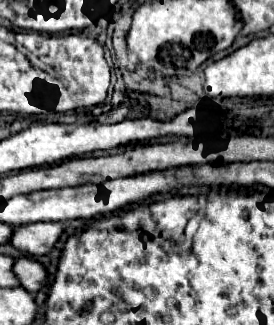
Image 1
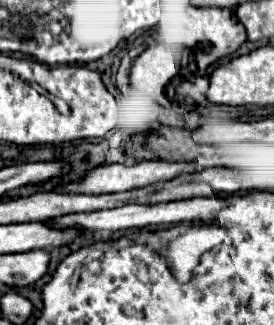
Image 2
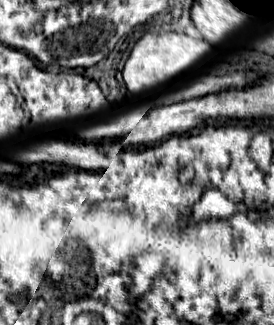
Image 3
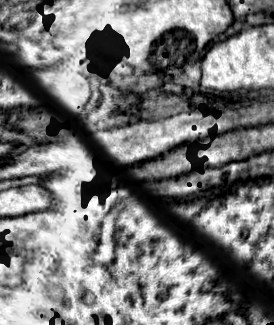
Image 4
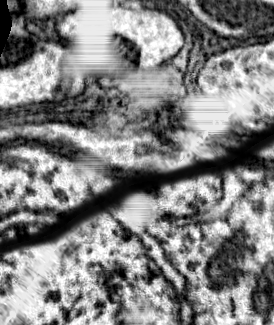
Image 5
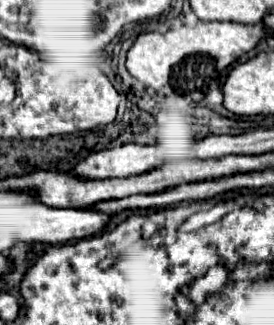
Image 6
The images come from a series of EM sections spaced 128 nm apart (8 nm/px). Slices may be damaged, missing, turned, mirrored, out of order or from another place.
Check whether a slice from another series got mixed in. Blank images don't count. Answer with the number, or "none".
none

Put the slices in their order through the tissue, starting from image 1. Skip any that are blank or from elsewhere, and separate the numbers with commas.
1, 2, 4, 6, 3, 5

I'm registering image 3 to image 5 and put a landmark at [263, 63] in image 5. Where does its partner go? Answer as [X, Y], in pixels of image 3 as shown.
[52, 89]

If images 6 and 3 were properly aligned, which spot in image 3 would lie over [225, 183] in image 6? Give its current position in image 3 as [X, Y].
[208, 125]

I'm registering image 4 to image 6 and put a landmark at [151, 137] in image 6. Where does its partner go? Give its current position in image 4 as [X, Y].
[128, 119]

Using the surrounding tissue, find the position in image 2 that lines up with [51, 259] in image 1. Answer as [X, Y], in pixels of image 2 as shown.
[50, 291]

